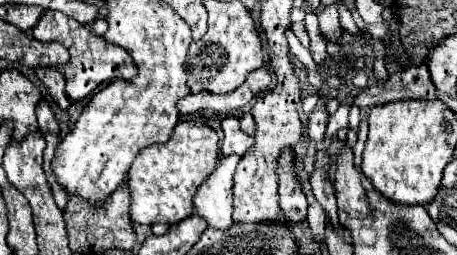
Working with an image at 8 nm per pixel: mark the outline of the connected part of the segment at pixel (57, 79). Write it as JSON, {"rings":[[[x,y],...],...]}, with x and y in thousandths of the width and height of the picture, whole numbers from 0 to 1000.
{"rings":[[[88,259],[88,267],[79,267],[79,298],[83,298],[83,314],[105,345],[105,361],[109,361],[114,392],[123,400],[123,416],[136,424],[136,431],[144,431],[144,424],[153,416],[153,392],[149,392],[144,361],[140,361],[140,329],[144,329],[144,322],[140,322],[136,282],[131,282],[127,267]]]}

